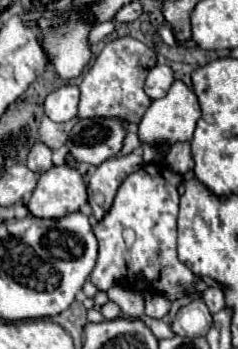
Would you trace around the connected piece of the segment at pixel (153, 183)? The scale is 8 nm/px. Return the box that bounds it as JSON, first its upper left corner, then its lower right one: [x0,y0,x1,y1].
[89,164,199,300]

